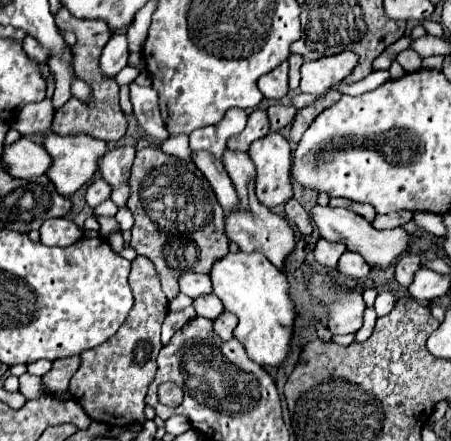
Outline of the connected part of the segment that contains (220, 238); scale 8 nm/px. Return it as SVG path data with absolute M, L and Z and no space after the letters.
M144 147L136 153L134 165L132 165L132 193L126 203L126 207L134 215L134 227L132 227L132 241L130 245L138 251L138 255L144 255L152 259L156 265L156 271L162 281L162 289L168 299L174 299L180 289L178 289L178 279L192 271L192 273L210 273L212 265L226 257L230 253L228 237L224 231L224 211L216 201L216 195L202 175L202 171L188 161L182 161L174 155L166 155L158 147Z

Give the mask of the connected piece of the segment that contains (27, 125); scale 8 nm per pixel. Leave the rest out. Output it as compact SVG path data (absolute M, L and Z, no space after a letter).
M44 99L40 103L30 103L26 105L16 121L14 121L14 129L20 135L36 135L36 133L48 133L52 127L52 119L54 119L54 107L50 99Z

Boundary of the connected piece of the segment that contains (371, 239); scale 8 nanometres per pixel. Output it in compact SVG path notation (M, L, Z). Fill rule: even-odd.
M316 205L312 209L312 213L314 213L314 223L316 223L320 235L326 241L344 241L346 249L362 255L364 261L372 269L388 269L402 255L410 253L410 235L402 227L396 227L390 231L378 231L372 227L370 221L366 221L364 217L360 217L358 213L352 213L348 209L332 209L332 207Z

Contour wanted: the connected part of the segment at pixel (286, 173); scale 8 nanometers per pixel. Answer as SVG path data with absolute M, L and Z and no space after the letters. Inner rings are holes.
M268 133L250 145L248 153L258 171L256 195L266 207L282 205L292 197L290 151L288 139L280 133Z

